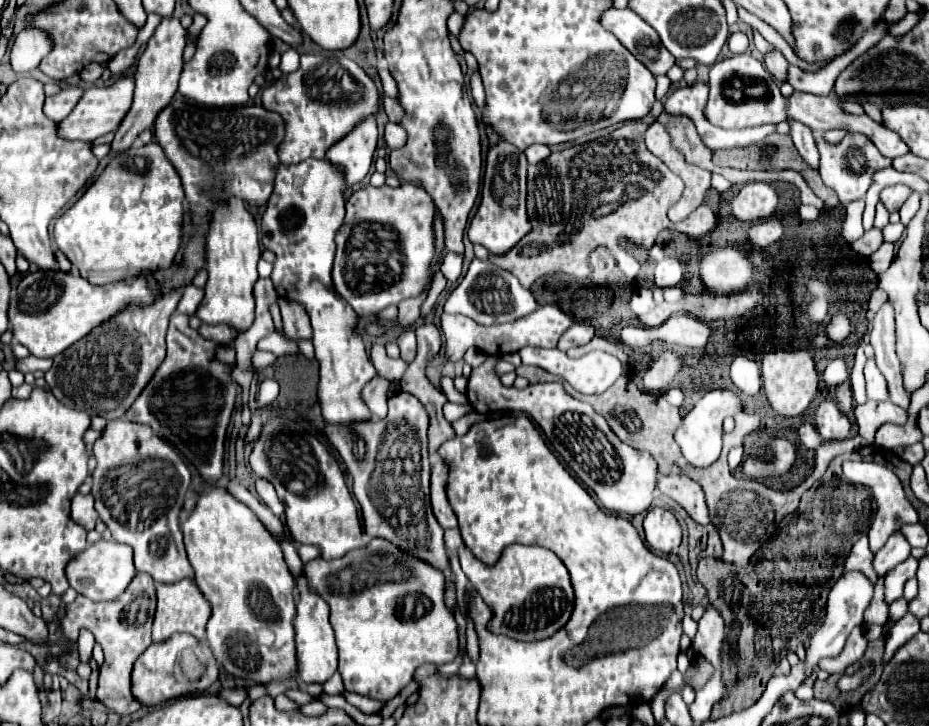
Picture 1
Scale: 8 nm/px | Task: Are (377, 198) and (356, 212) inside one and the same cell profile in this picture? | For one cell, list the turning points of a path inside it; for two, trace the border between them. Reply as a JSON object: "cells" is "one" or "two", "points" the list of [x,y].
{"cells":"one","points":[[361,212]]}

